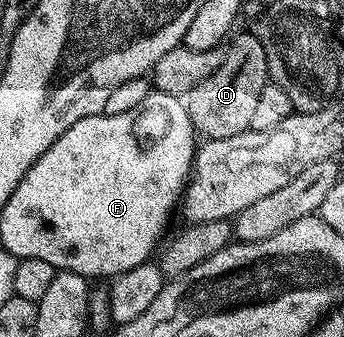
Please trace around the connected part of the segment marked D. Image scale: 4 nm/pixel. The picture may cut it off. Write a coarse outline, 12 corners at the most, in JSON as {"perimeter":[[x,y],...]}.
{"perimeter":[[234,34],[223,63],[183,96],[205,141],[249,130],[270,82],[255,35]]}

